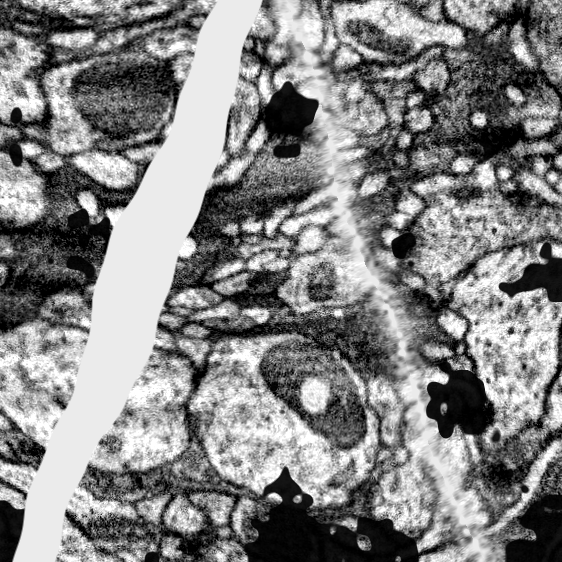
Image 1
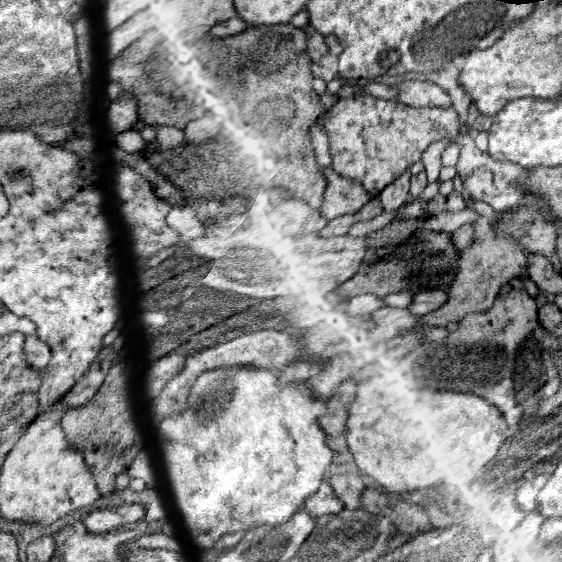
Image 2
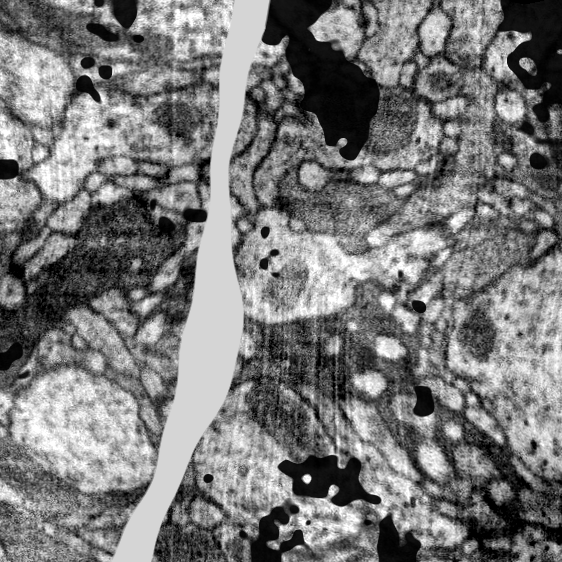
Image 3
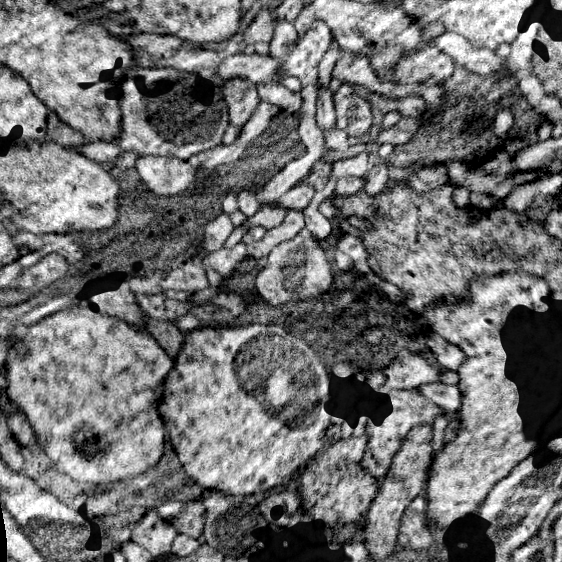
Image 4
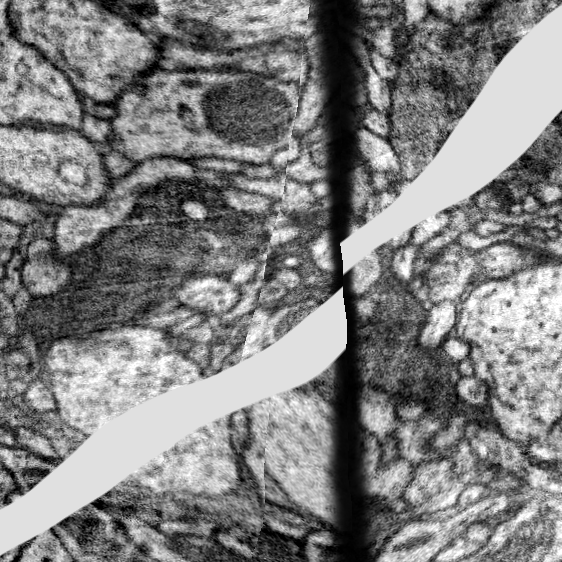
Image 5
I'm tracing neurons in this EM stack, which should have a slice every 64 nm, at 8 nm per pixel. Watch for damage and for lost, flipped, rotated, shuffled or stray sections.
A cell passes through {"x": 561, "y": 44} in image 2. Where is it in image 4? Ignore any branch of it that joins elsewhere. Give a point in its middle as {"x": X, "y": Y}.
{"x": 68, "y": 63}

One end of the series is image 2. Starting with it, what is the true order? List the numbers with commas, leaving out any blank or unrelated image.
2, 3, 5, 1, 4

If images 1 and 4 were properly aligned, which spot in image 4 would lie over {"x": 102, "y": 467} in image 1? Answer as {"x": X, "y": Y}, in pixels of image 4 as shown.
{"x": 72, "y": 474}

